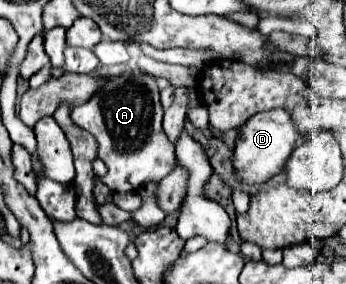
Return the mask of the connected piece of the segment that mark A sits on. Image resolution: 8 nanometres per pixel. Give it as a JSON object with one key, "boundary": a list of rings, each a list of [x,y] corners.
{"boundary":[[[122,74],[118,78],[110,78],[100,92],[96,92],[92,96],[92,100],[74,106],[72,110],[72,120],[92,132],[98,140],[98,158],[106,164],[108,172],[106,176],[98,178],[100,182],[104,182],[112,192],[132,192],[142,188],[142,184],[148,182],[160,182],[164,176],[168,176],[174,170],[174,146],[168,140],[168,136],[164,134],[162,128],[162,104],[160,104],[160,92],[158,86],[154,82],[154,76],[144,76],[140,80],[140,76],[136,74]]]}

